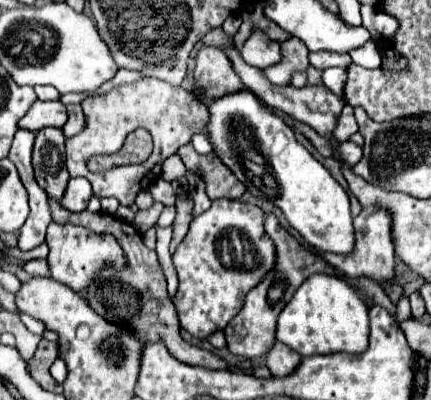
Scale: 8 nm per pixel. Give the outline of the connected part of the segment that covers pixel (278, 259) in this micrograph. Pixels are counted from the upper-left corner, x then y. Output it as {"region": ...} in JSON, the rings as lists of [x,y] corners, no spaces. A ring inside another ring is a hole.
{"region":[[[267,215],[265,219],[265,231],[275,241],[275,267],[271,273],[267,273],[259,285],[255,285],[247,297],[243,309],[229,321],[229,325],[223,329],[227,337],[227,347],[233,355],[255,359],[267,353],[271,349],[271,343],[275,341],[275,323],[277,315],[283,311],[283,307],[291,301],[293,293],[299,289],[299,285],[311,277],[313,273],[325,273],[325,275],[337,275],[333,267],[329,267],[325,261],[315,257],[311,251],[307,251],[293,235],[289,235],[277,221],[275,215]]]}

